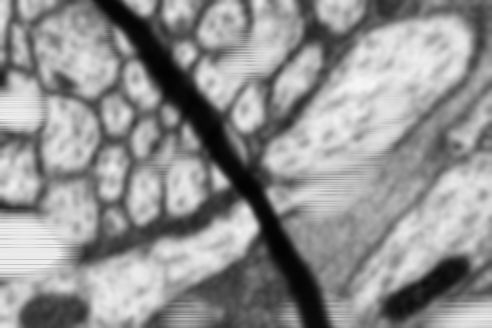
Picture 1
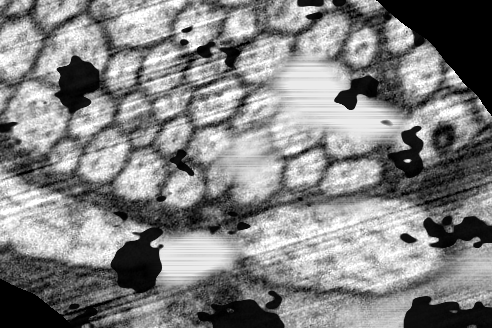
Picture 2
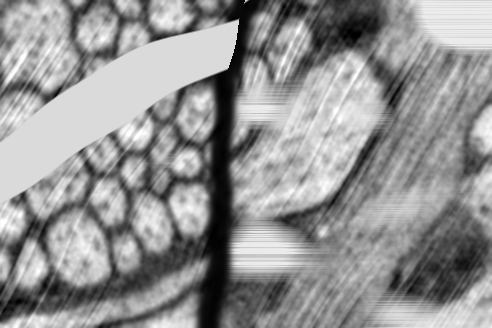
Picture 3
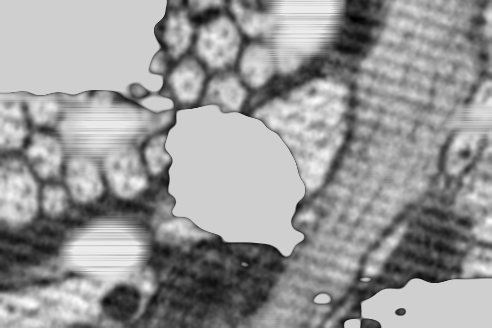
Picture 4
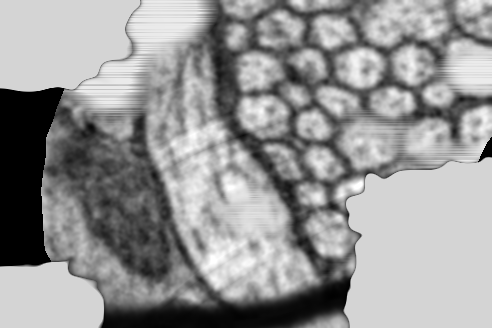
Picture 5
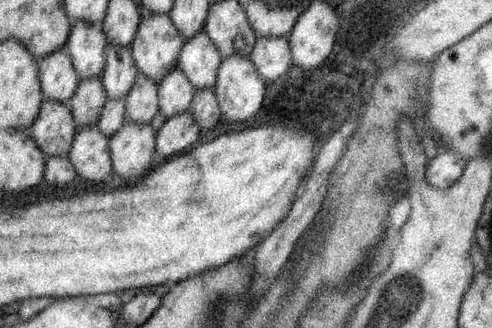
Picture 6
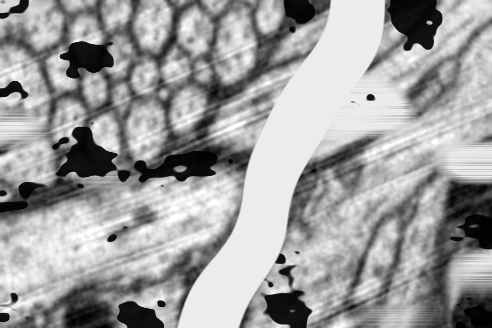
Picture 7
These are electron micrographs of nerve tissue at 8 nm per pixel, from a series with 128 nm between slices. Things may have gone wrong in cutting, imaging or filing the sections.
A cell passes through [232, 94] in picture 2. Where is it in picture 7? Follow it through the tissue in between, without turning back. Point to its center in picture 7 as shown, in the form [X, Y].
[154, 23]

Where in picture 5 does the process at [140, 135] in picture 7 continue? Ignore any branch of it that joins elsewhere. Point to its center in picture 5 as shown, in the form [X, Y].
[260, 117]

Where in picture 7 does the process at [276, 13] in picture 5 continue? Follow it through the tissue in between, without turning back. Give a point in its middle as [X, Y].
[67, 126]

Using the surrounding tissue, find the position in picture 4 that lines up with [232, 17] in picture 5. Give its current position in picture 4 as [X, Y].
[34, 188]

